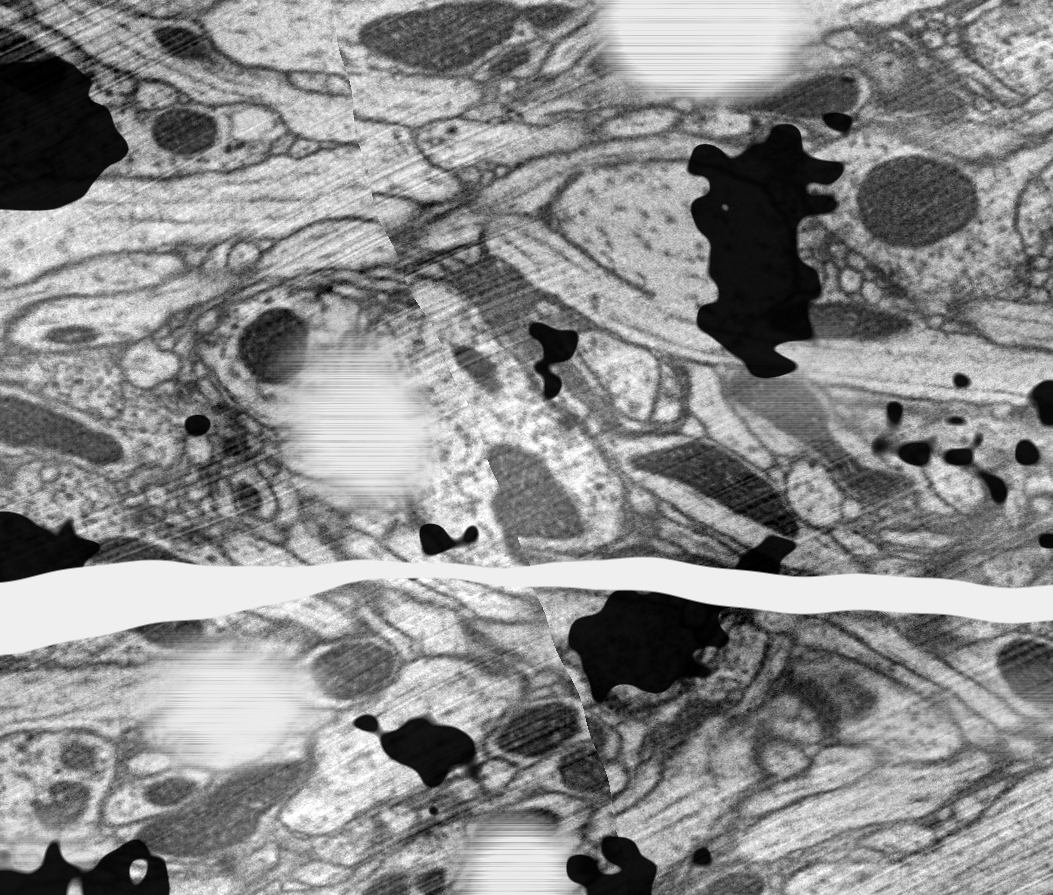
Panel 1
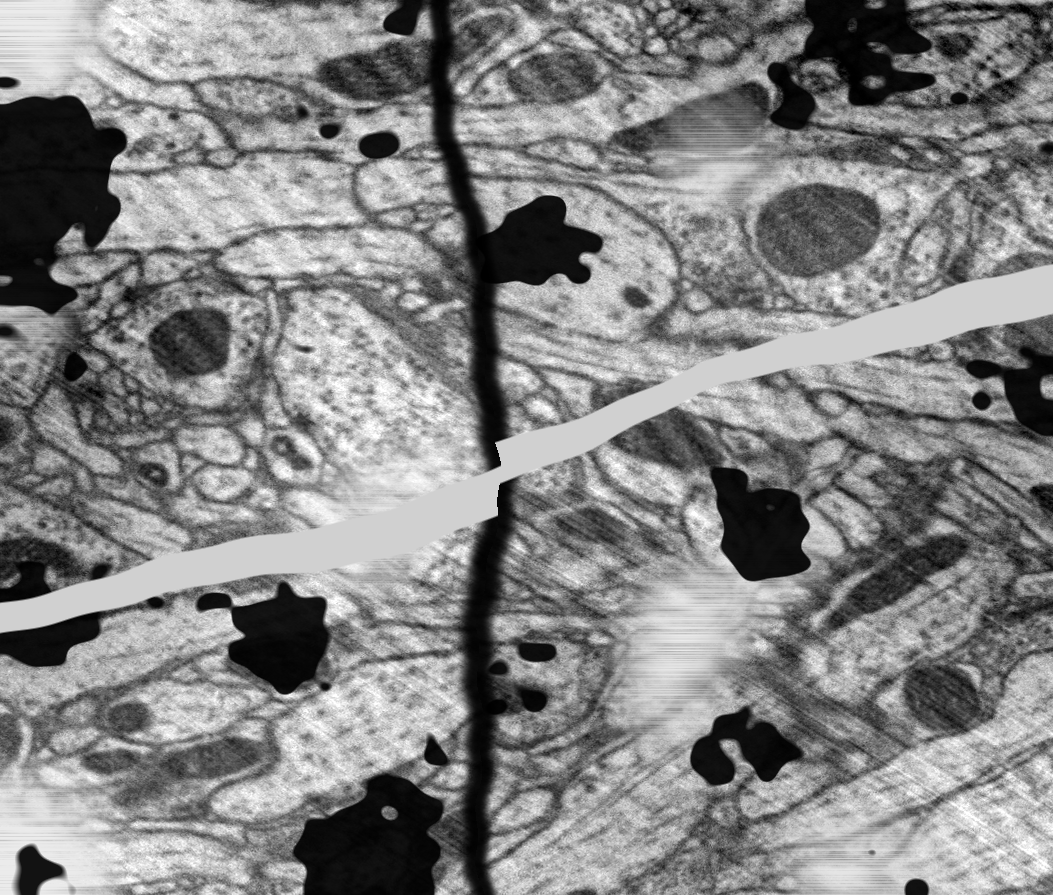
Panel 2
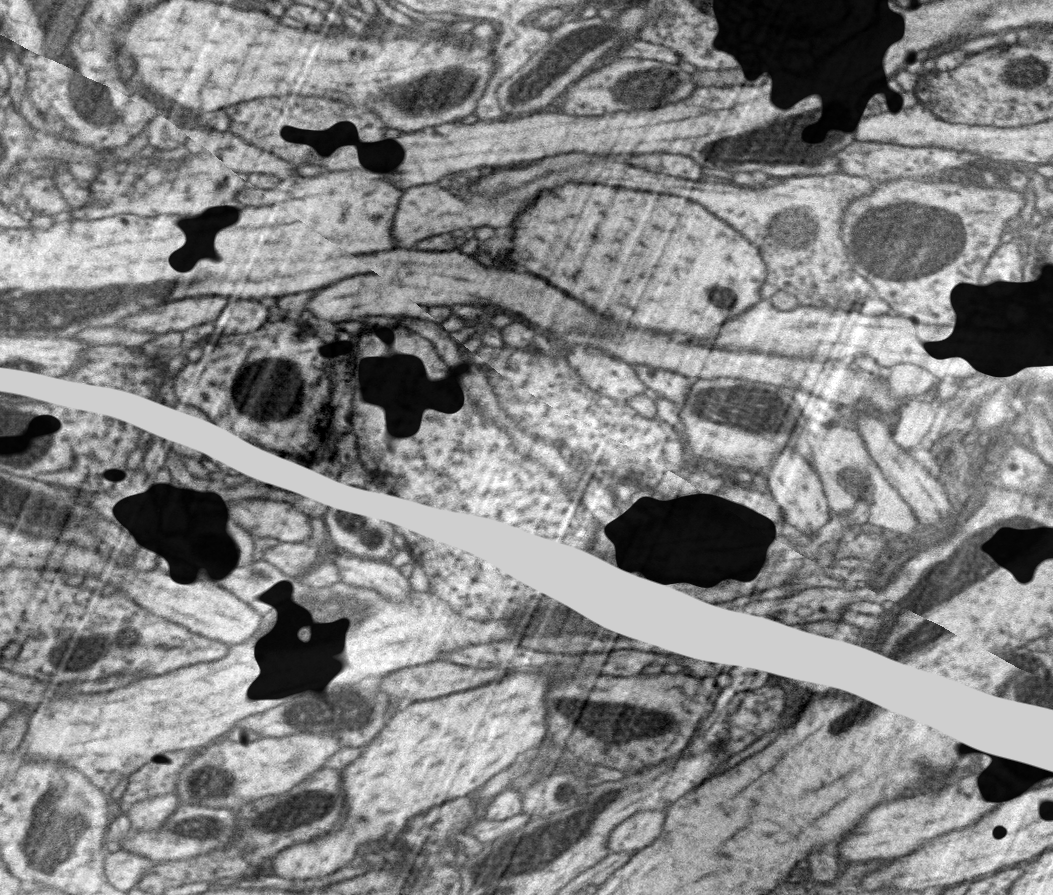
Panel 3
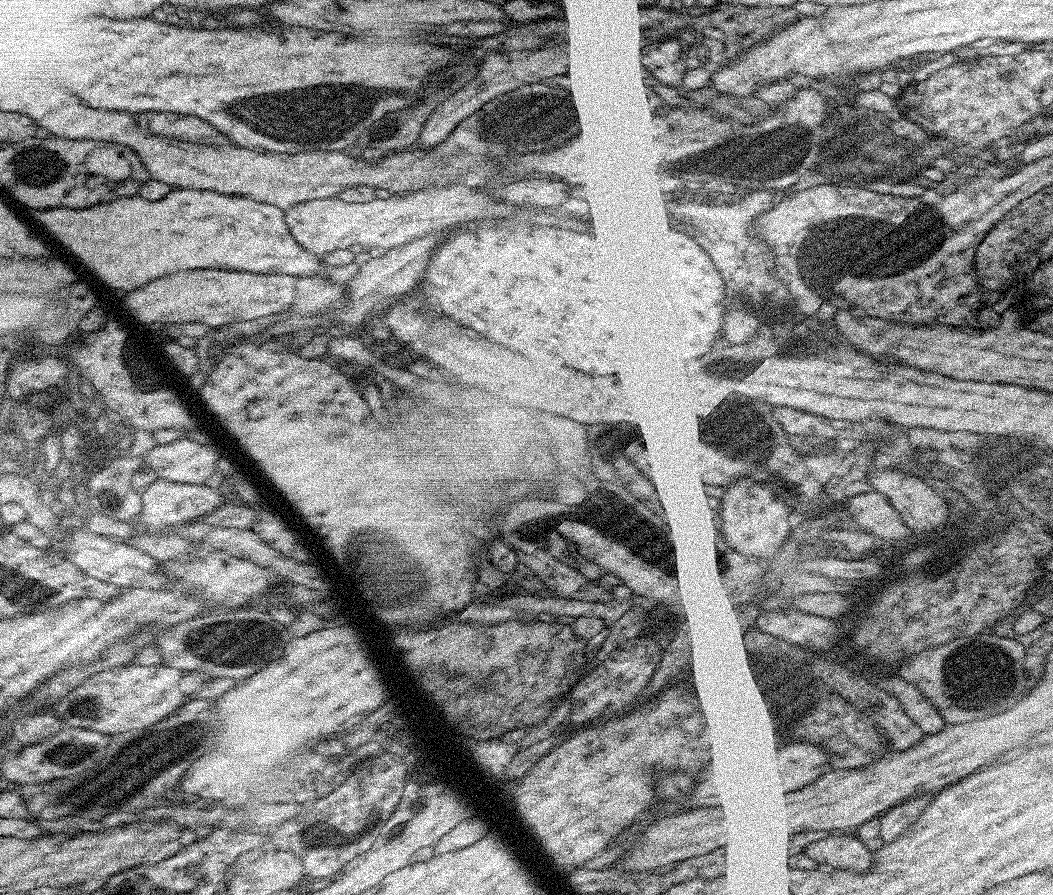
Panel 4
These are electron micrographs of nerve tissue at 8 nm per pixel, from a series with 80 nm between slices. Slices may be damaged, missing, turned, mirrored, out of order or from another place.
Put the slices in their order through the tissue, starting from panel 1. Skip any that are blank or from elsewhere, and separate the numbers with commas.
1, 4, 2, 3

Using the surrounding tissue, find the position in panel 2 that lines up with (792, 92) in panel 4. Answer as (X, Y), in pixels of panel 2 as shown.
(745, 60)

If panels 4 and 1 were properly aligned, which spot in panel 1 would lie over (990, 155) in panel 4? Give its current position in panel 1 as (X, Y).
(1016, 117)

